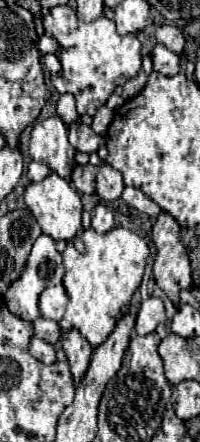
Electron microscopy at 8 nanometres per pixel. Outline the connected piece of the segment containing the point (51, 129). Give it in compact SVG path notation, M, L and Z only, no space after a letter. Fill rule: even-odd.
M49 117L37 123L31 131L29 153L33 161L45 163L59 177L69 177L69 161L75 155L75 149L67 141L67 127L59 117Z

